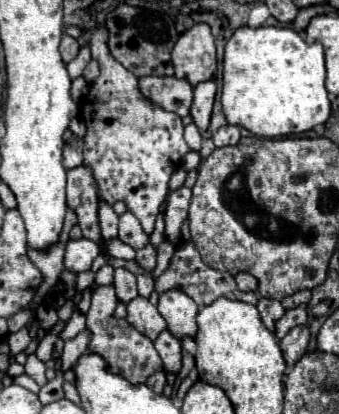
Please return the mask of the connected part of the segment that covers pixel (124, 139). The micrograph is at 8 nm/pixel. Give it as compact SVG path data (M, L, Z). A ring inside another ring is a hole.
M102 26L90 38L92 58L100 64L100 76L90 84L88 98L82 106L82 120L88 128L84 136L84 166L94 172L100 198L108 204L122 200L150 236L158 208L168 192L168 180L190 148L182 136L184 124L180 116L162 110L142 96L138 78L110 56L106 34Z

